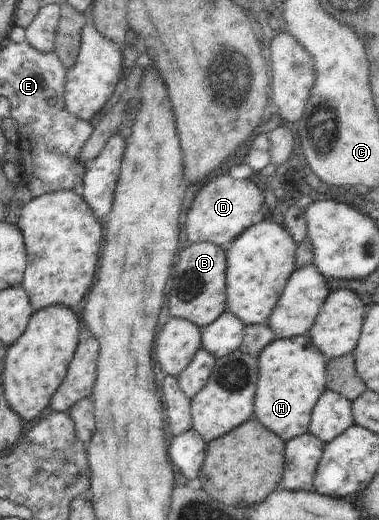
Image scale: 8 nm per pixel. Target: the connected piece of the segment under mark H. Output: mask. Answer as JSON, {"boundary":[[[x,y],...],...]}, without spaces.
{"boundary":[[[308,334],[270,342],[257,357],[259,376],[253,405],[254,419],[260,421],[272,433],[279,435],[285,442],[308,433],[312,410],[326,388],[328,360],[312,343]]]}

